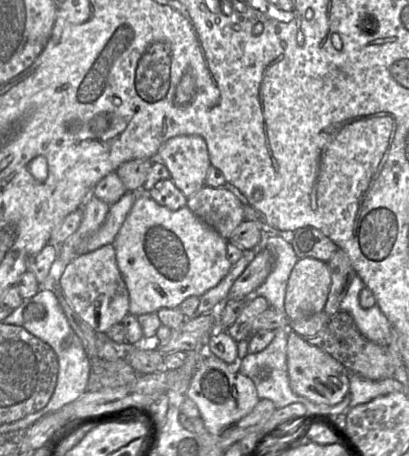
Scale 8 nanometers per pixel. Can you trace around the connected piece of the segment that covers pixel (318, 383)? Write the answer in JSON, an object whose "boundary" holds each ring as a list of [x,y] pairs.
{"boundary":[[[288,329],[287,370],[292,391],[316,404],[336,405],[349,392],[348,370],[324,350]]]}

